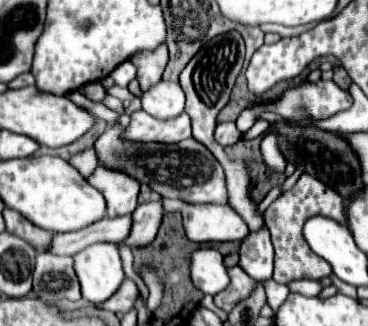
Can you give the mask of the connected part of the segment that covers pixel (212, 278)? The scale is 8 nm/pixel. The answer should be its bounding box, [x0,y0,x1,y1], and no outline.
[191,249,229,295]

